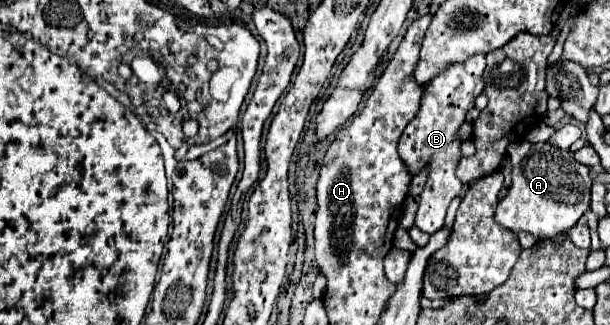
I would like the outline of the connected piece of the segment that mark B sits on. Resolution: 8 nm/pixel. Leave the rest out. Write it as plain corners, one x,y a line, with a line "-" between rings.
472,55
466,63
452,63
442,75
436,75
426,83
426,95
422,95
422,107
418,109
418,119
412,119
398,141
398,155
406,163
406,169
413,176
418,175
424,167
430,167
424,191
420,193
418,211
414,217
414,227
424,233
434,233
442,227
446,209
454,197
460,195
462,183
456,179
454,171
458,161
462,159
458,139
458,129
466,121
466,113
474,107
476,97
484,91
484,73
486,57

